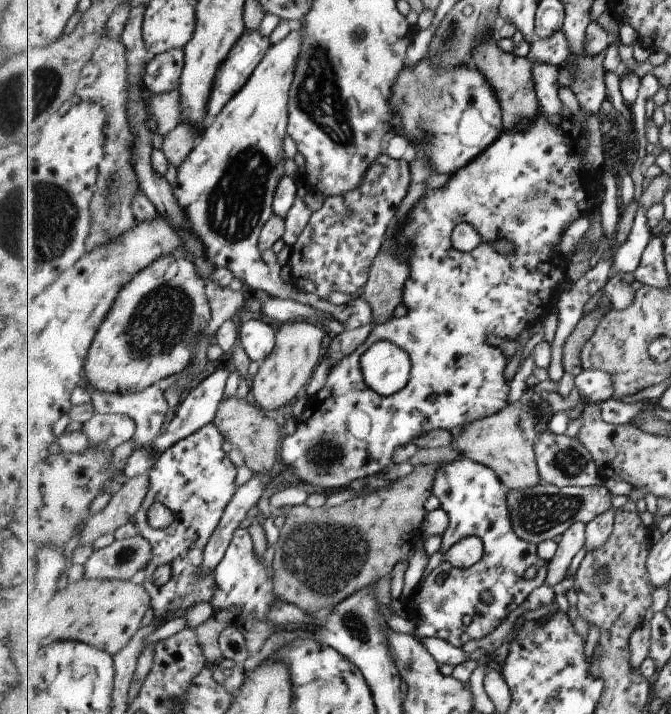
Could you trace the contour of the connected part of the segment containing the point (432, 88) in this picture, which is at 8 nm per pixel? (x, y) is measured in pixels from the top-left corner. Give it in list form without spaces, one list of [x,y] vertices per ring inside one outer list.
[[[428,54],[412,69],[410,66],[404,66],[393,89],[395,93],[392,94],[392,112],[395,118],[392,120],[391,134],[403,136],[409,144],[414,141],[419,147],[422,146],[423,166],[427,166],[427,162],[437,173],[445,173],[448,176],[455,174],[487,150],[505,130],[499,97],[489,79],[484,77],[472,61],[467,65],[442,67],[434,65]]]

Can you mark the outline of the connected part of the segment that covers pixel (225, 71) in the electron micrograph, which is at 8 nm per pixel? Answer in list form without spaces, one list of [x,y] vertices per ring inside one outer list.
[[[258,29],[245,31],[216,74],[215,88],[208,102],[208,114],[216,117],[248,84],[272,46],[268,36],[263,36]]]

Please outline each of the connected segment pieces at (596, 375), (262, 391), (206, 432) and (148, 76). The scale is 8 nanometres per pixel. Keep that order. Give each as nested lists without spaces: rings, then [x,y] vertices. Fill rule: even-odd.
[[[583,369],[575,377],[575,386],[586,405],[598,406],[614,396],[612,376],[605,371]]]
[[[311,322],[283,323],[276,334],[276,345],[273,352],[261,363],[250,390],[250,397],[259,407],[271,413],[301,392],[301,388],[311,381],[317,364],[323,354],[323,340],[326,332]]]
[[[209,423],[162,452],[149,472],[150,486],[135,516],[135,524],[153,547],[151,562],[144,568],[142,584],[151,595],[157,627],[179,616],[185,618],[189,609],[197,603],[211,602],[217,592],[215,569],[206,573],[202,571],[202,564],[206,546],[238,489],[238,468],[231,464],[229,455],[223,450],[225,439],[215,423]],[[155,503],[163,503],[174,512],[175,520],[167,528],[154,529],[148,523],[149,508]],[[161,564],[169,564],[172,574],[167,583],[159,586],[153,583],[153,574]]]
[[[173,49],[154,56],[148,61],[144,72],[145,88],[152,94],[179,89],[186,63],[185,55],[184,49]]]

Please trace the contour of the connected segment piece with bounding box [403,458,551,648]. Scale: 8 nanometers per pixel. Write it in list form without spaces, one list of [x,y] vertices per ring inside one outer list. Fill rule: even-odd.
[[[463,458],[455,459],[445,463],[437,472],[433,485],[433,495],[441,502],[441,506],[449,513],[450,525],[442,536],[441,547],[439,550],[445,554],[455,546],[460,540],[472,536],[478,536],[484,542],[484,555],[477,564],[471,568],[457,568],[448,560],[443,561],[437,568],[434,568],[430,575],[419,586],[417,594],[414,596],[414,606],[408,608],[403,605],[404,610],[411,612],[411,618],[417,622],[415,634],[418,638],[441,638],[450,644],[461,647],[467,640],[475,638],[485,638],[491,634],[497,626],[503,624],[503,620],[517,608],[517,606],[527,600],[527,596],[539,588],[547,578],[547,570],[551,566],[548,560],[542,560],[537,556],[536,544],[524,541],[517,536],[513,525],[511,524],[510,512],[507,506],[507,495],[511,490],[500,478],[496,472],[484,464],[475,462],[473,459]],[[529,568],[537,570],[533,578],[527,578],[525,572]],[[445,572],[446,578],[442,584],[437,584],[437,576]],[[489,592],[492,599],[490,603],[483,602],[483,594]]]

